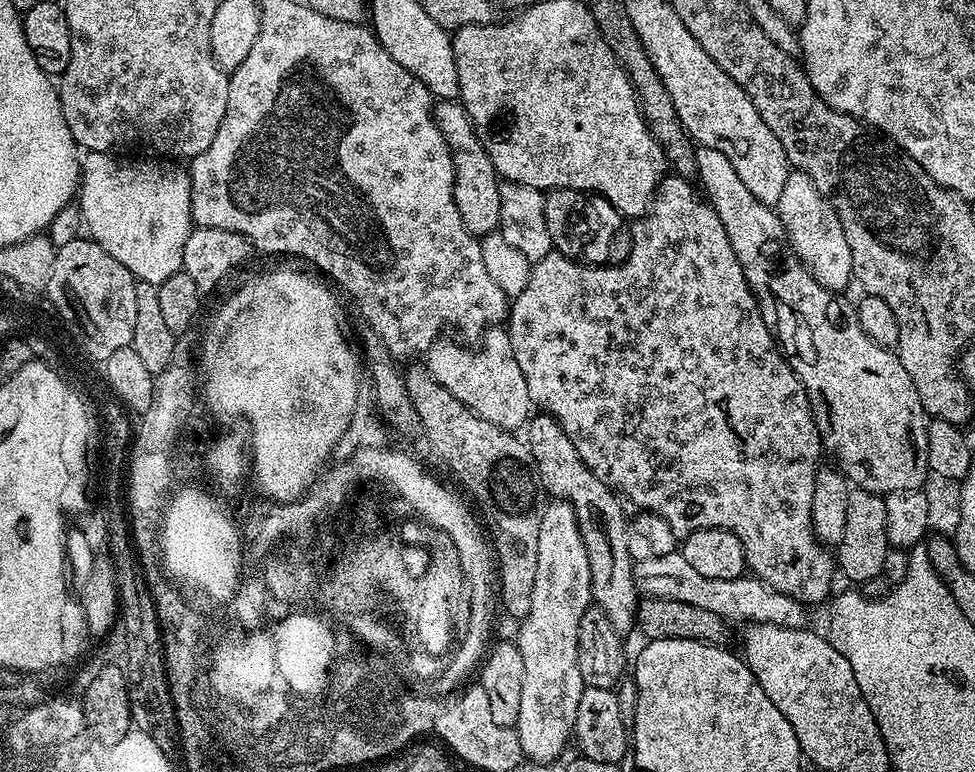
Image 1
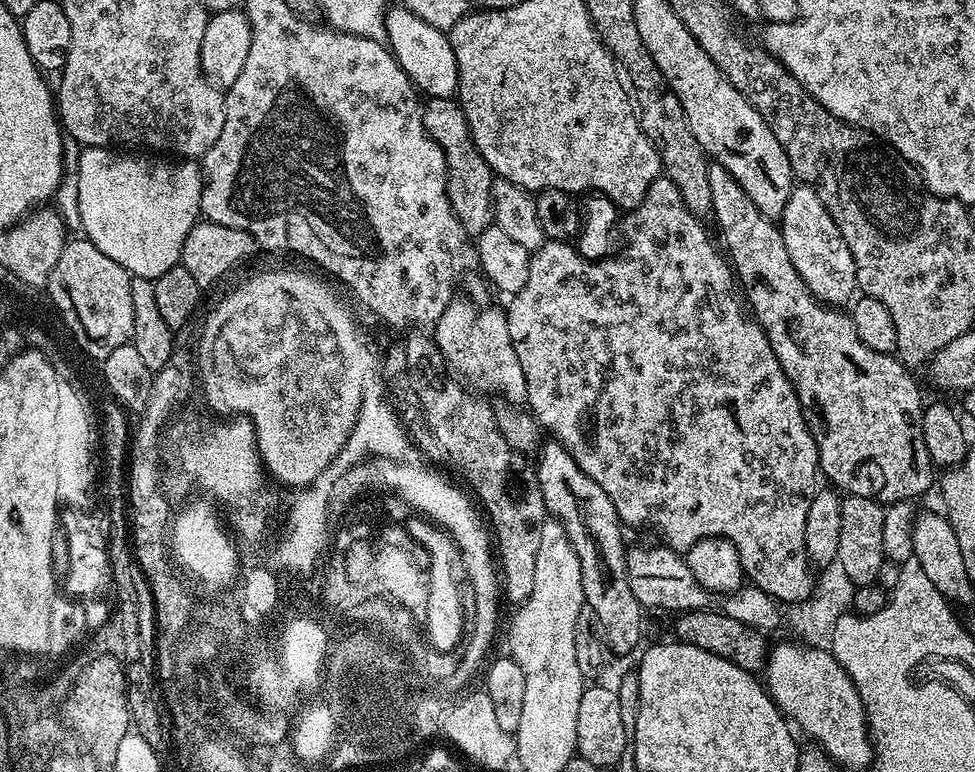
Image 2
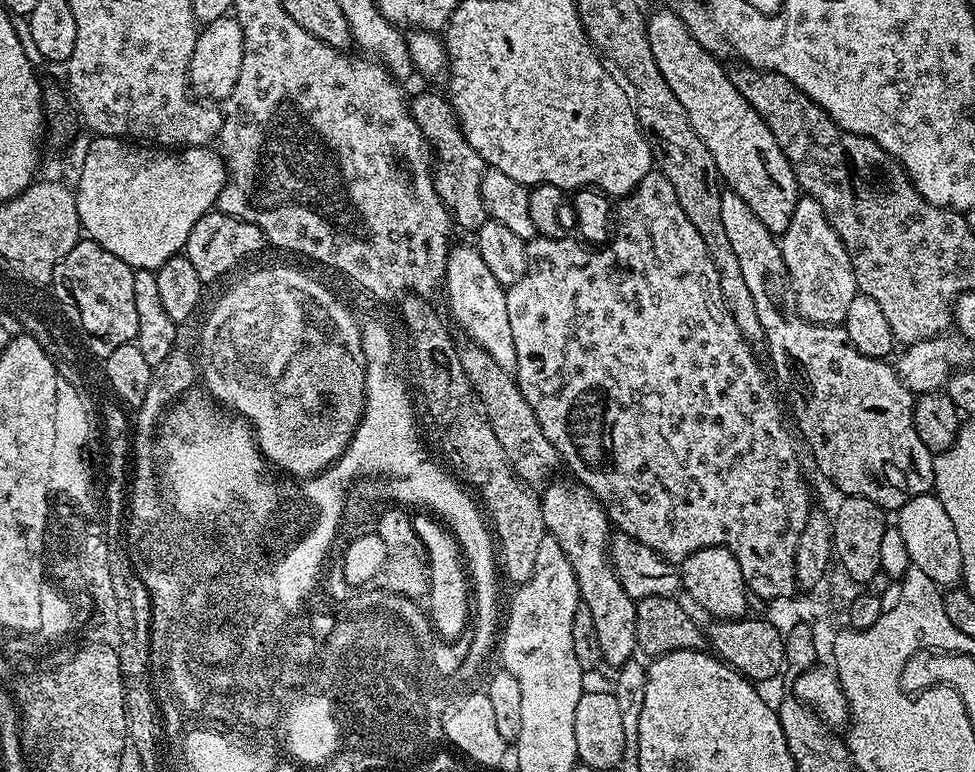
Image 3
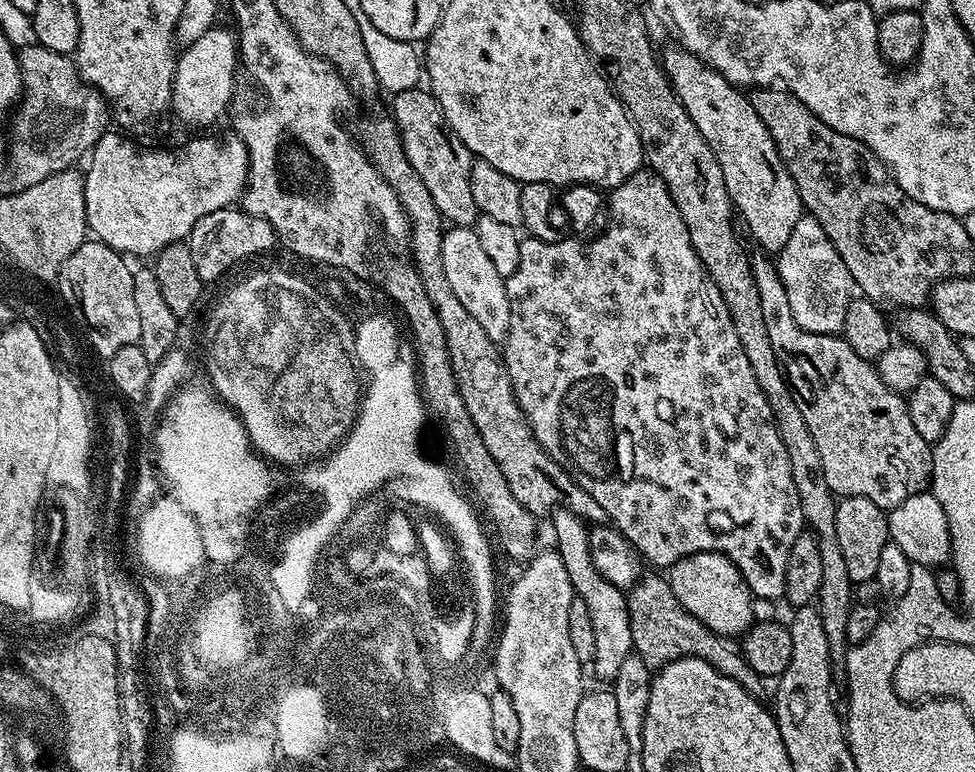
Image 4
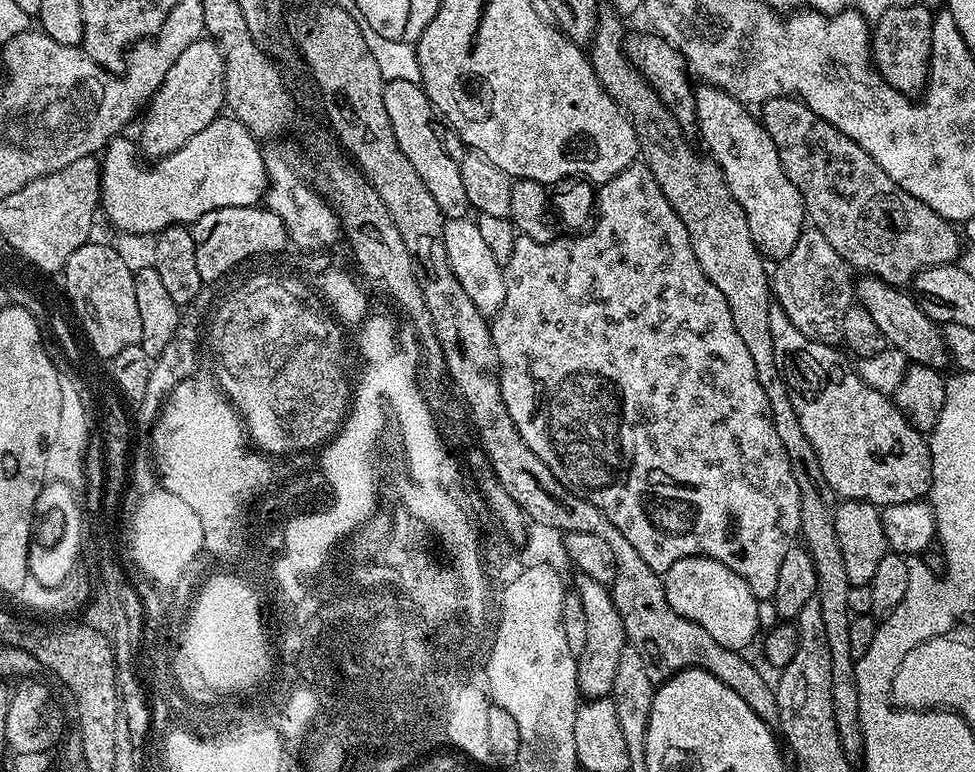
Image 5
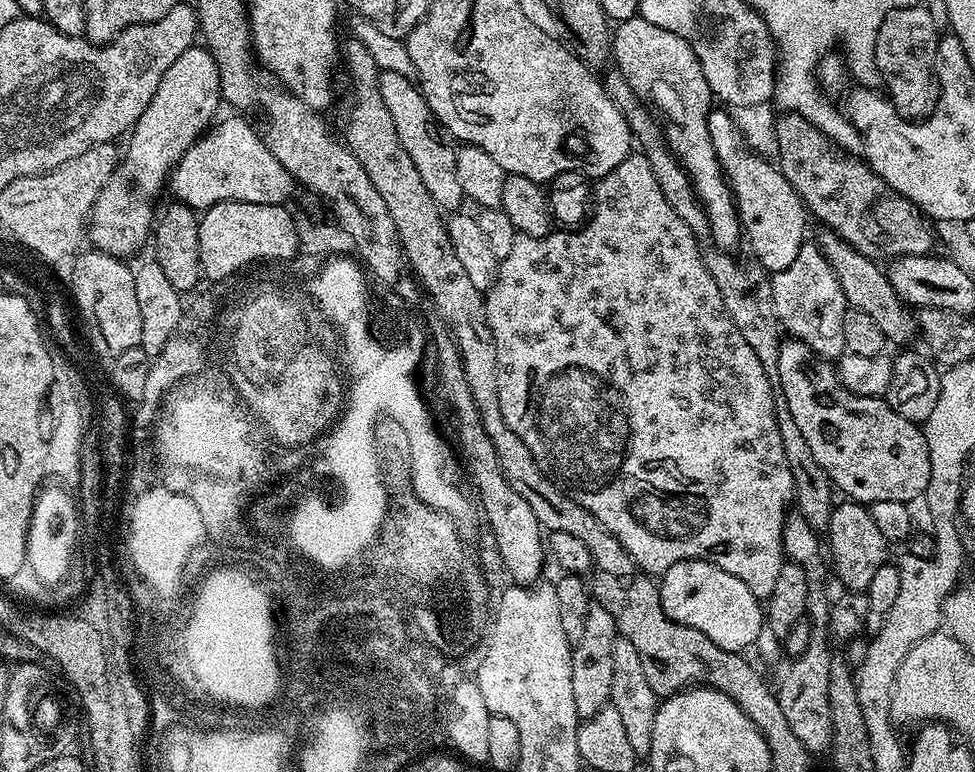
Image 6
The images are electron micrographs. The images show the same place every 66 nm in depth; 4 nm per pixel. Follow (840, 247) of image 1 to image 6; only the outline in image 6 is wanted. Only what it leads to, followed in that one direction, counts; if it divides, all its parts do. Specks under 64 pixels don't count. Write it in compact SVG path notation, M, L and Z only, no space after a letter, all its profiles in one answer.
M805 242L792 265L781 272L771 273L770 279L774 310L780 319L781 329L791 339L810 346L810 350L821 360L839 361L846 351L846 338L842 338L842 318L849 310L848 300L819 243Z

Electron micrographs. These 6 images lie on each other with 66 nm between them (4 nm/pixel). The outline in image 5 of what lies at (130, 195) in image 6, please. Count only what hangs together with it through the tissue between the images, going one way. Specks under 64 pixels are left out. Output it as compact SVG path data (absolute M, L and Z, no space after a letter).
M201 38L198 42L190 42L190 46L182 50L182 55L174 62L174 66L166 70L162 86L153 94L143 113L145 116L144 125L140 128L140 140L138 139L139 151L145 157L152 156L148 158L169 156L174 154L174 150L186 146L186 142L190 142L190 138L198 134L198 130L206 130L206 126L210 126L210 122L214 122L225 107L225 74L224 55L220 53L215 40Z

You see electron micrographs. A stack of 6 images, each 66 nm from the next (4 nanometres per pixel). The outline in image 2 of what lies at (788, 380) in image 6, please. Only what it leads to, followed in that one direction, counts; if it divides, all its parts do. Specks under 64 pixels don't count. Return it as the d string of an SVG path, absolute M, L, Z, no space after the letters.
M712 162L708 169L712 216L724 239L723 251L746 300L748 295L751 315L764 329L786 378L790 378L798 394L806 426L810 434L816 437L820 472L828 475L833 480L831 483L849 496L865 496L882 506L915 501L915 496L922 495L931 486L934 473L926 442L922 442L925 405L920 404L920 388L912 377L915 375L895 355L870 350L870 346L858 338L852 317L847 311L819 303L806 282L802 282L798 270L794 270L794 262L790 262L790 254L786 254L786 242L782 242L777 221L762 214L762 210L750 202L746 190L738 186L726 166Z

